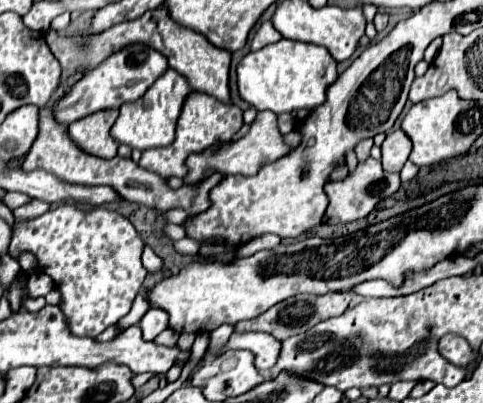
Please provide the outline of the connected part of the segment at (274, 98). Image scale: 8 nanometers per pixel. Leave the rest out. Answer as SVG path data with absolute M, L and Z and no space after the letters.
M282 38L244 56L238 66L238 90L248 104L256 106L256 110L272 110L274 114L302 108L312 110L322 104L324 90L338 78L336 66L338 62L326 52L326 48Z

